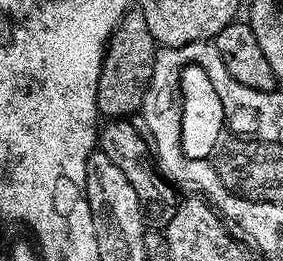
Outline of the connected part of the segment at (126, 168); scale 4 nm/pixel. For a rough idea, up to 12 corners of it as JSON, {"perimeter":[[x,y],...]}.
{"perimeter":[[128,118],[99,129],[98,148],[126,174],[140,210],[164,226],[177,189]]}

